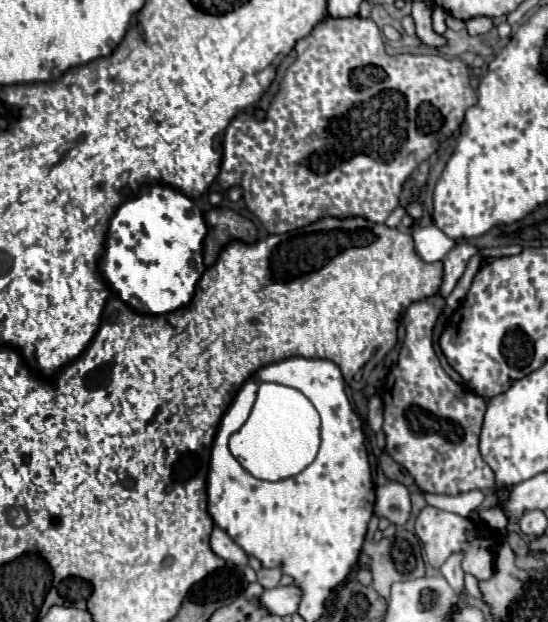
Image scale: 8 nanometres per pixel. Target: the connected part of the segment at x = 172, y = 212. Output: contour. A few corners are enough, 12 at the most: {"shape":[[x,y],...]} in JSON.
{"shape":[[169,186],[111,218],[99,270],[133,310],[187,306],[207,226]]}

